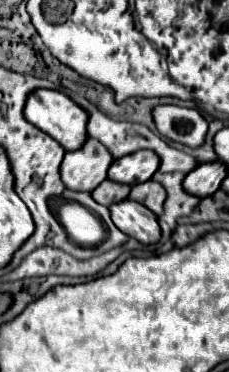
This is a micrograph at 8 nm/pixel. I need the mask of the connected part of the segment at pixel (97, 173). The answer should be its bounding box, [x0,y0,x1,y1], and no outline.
[61,137,111,191]

